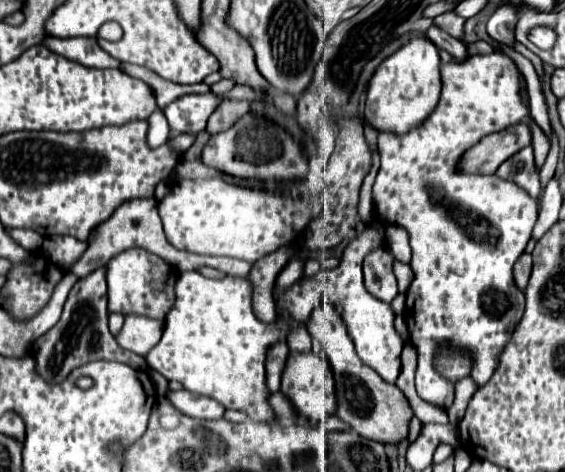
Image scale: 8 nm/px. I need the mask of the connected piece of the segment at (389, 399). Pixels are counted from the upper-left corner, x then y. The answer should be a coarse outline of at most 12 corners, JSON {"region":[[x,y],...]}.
{"region":[[338,307],[306,321],[332,363],[336,415],[398,445],[412,409],[356,355]]}

